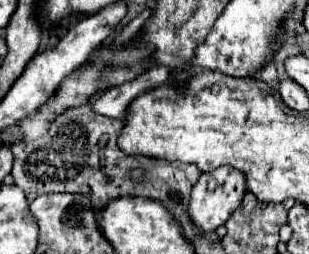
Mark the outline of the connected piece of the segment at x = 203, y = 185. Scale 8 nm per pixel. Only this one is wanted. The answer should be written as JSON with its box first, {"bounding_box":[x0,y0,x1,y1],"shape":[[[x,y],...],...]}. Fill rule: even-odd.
{"bounding_box":[188,166,246,232],"shape":[[[220,166],[218,170],[202,172],[200,180],[192,188],[192,200],[190,200],[190,210],[188,210],[192,216],[192,222],[202,232],[216,230],[238,208],[244,194],[246,194],[246,174],[242,174],[242,170],[232,170],[230,166]]]}

